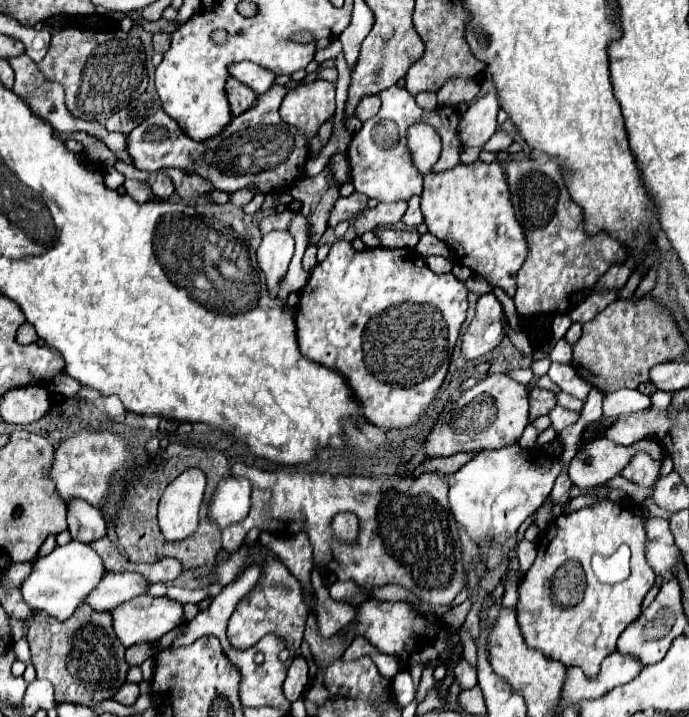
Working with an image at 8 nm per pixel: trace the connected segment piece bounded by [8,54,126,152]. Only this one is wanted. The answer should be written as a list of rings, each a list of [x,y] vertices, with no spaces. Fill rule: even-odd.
[[[20,54],[20,56],[14,56],[14,58],[8,58],[10,66],[14,68],[14,74],[16,74],[16,82],[14,82],[14,92],[20,96],[20,98],[26,98],[28,100],[28,106],[40,116],[44,118],[46,122],[52,124],[54,130],[58,132],[76,132],[76,130],[82,130],[82,132],[88,132],[92,136],[98,136],[104,140],[104,144],[112,150],[112,152],[124,152],[126,150],[126,136],[124,134],[112,134],[112,132],[106,132],[106,128],[98,122],[86,122],[86,120],[78,120],[78,118],[72,118],[64,106],[64,88],[56,82],[48,82],[44,78],[44,74],[38,70],[38,66],[26,56],[26,54]]]

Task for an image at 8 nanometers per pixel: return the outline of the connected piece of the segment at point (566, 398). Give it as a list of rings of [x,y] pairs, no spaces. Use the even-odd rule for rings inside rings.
[[[558,392],[558,404],[568,410],[576,410],[576,412],[580,412],[584,408],[584,400],[578,400],[576,396],[572,396],[568,392]]]

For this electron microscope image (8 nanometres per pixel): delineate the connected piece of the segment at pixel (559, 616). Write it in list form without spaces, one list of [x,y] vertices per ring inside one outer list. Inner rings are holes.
[[[600,500],[576,512],[560,514],[548,526],[542,542],[538,542],[538,556],[532,568],[522,576],[518,588],[518,626],[522,630],[524,642],[530,648],[540,650],[546,658],[558,660],[568,668],[578,666],[584,672],[600,670],[602,660],[616,650],[620,634],[640,616],[642,600],[654,586],[656,574],[646,562],[644,520],[646,518],[632,514],[632,510],[618,502]],[[618,544],[630,546],[632,572],[624,582],[608,586],[594,576],[590,558],[596,552],[612,552],[618,548]],[[562,562],[582,562],[582,570],[586,570],[586,590],[582,594],[582,602],[578,602],[578,606],[570,606],[570,610],[562,610],[562,606],[554,606],[554,602],[550,602],[550,578],[554,578],[554,570],[558,570]]]

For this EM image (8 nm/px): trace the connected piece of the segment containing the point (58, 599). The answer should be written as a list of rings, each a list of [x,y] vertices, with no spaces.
[[[68,542],[66,546],[56,546],[54,552],[48,556],[40,556],[34,562],[32,574],[22,584],[22,596],[26,604],[34,610],[44,610],[54,618],[70,618],[76,608],[86,602],[86,594],[98,586],[98,582],[104,578],[106,568],[98,552],[94,552],[88,544],[82,542]]]

